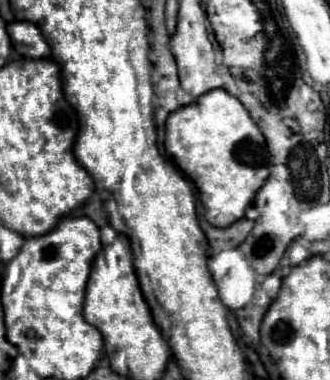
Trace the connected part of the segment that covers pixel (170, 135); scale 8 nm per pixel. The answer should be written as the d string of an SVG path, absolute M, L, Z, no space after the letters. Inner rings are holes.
M210 90L196 102L174 110L166 120L166 154L196 184L212 226L230 226L244 218L256 190L268 178L266 142L248 110L226 90Z

